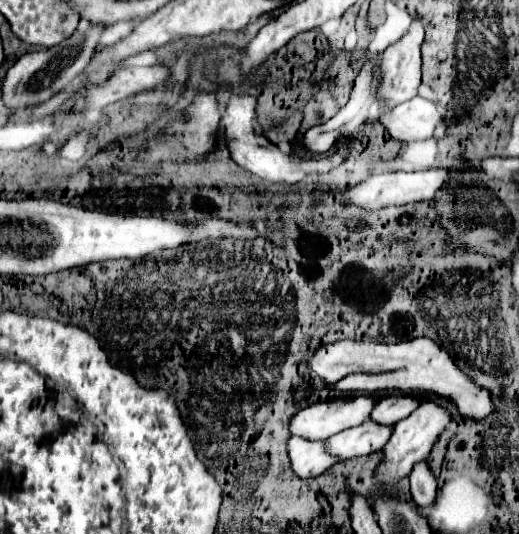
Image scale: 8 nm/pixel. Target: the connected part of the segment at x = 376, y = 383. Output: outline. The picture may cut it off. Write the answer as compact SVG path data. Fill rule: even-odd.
M428 338L405 340L400 344L340 340L334 344L318 346L312 352L312 356L308 358L308 366L312 372L316 372L316 376L324 384L330 384L328 386L330 390L336 390L336 392L374 394L374 392L400 390L404 394L412 394L412 388L414 388L414 394L420 394L420 392L434 394L446 402L452 402L462 418L472 418L476 422L482 422L488 416L498 412L498 402L496 402L496 398L492 398L490 390L476 384L466 372L462 372L452 362L452 358L448 356L446 350L442 350L436 342L432 342ZM400 368L412 370L412 376L408 376L408 372L400 372ZM354 372L366 372L366 374L354 374ZM378 372L382 372L382 374L378 374Z

